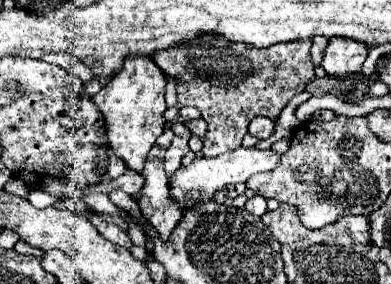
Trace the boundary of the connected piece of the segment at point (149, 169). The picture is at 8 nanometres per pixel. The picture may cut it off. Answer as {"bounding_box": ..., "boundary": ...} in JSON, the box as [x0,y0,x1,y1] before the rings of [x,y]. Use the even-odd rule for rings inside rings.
{"bounding_box":[139,130,183,240],"boundary":[[[165,130],[163,136],[153,144],[145,168],[141,172],[141,176],[145,178],[145,186],[141,190],[143,198],[139,200],[141,214],[157,230],[161,240],[169,240],[169,232],[173,232],[173,228],[183,216],[179,204],[175,204],[175,200],[171,200],[169,196],[169,178],[163,168],[165,162],[163,156],[171,140],[173,140],[173,132]]]}

